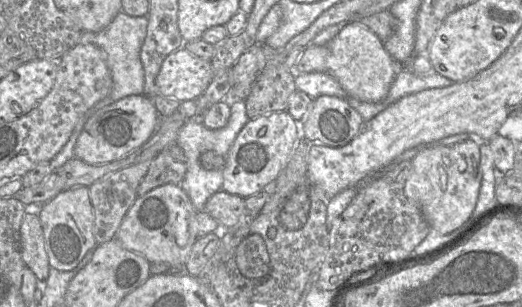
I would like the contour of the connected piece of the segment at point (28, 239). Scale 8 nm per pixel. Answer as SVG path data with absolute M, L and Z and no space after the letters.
M26 213L20 227L21 256L38 280L46 281L50 264L45 250L44 232L38 215Z

